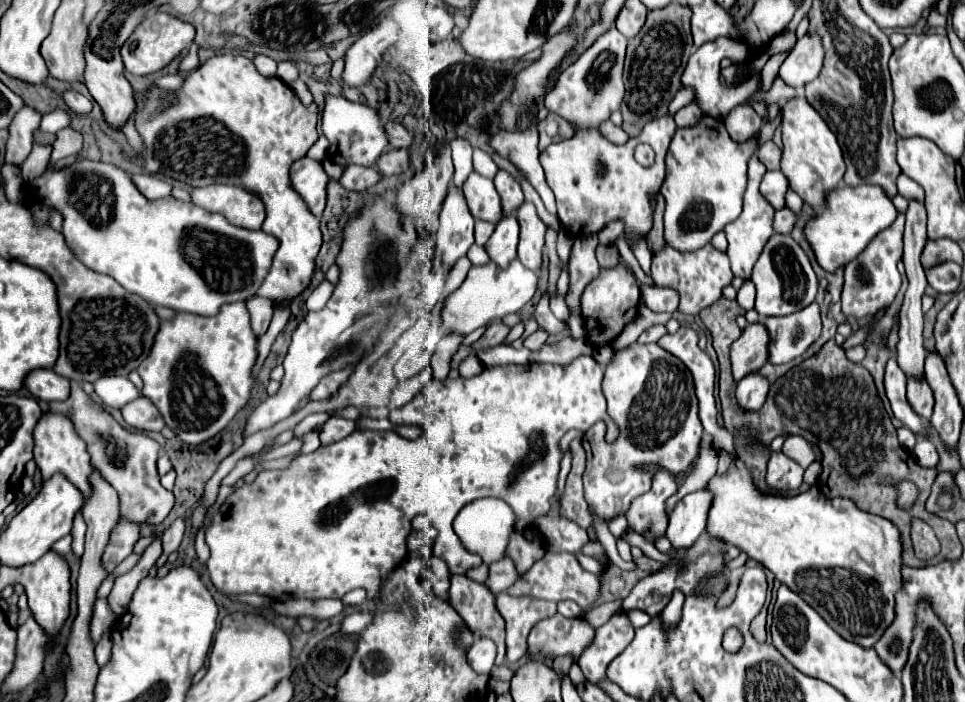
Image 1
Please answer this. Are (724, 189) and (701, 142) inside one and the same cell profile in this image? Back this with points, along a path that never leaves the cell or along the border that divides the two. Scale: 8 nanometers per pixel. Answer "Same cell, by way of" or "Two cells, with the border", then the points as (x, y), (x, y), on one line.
Same cell, by way of (724, 170)

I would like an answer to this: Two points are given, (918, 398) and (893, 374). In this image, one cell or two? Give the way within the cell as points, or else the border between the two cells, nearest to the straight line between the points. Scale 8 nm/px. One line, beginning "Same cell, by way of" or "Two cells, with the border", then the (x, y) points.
Two cells, with the border (907, 378), (906, 397), (909, 406), (912, 407), (912, 409), (924, 421), (929, 422)

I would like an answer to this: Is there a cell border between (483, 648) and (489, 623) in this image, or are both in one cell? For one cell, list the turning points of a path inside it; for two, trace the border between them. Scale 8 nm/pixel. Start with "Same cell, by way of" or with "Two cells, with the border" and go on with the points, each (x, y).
Two cells, with the border (475, 639), (491, 639), (496, 644), (497, 655), (495, 658), (495, 665)

